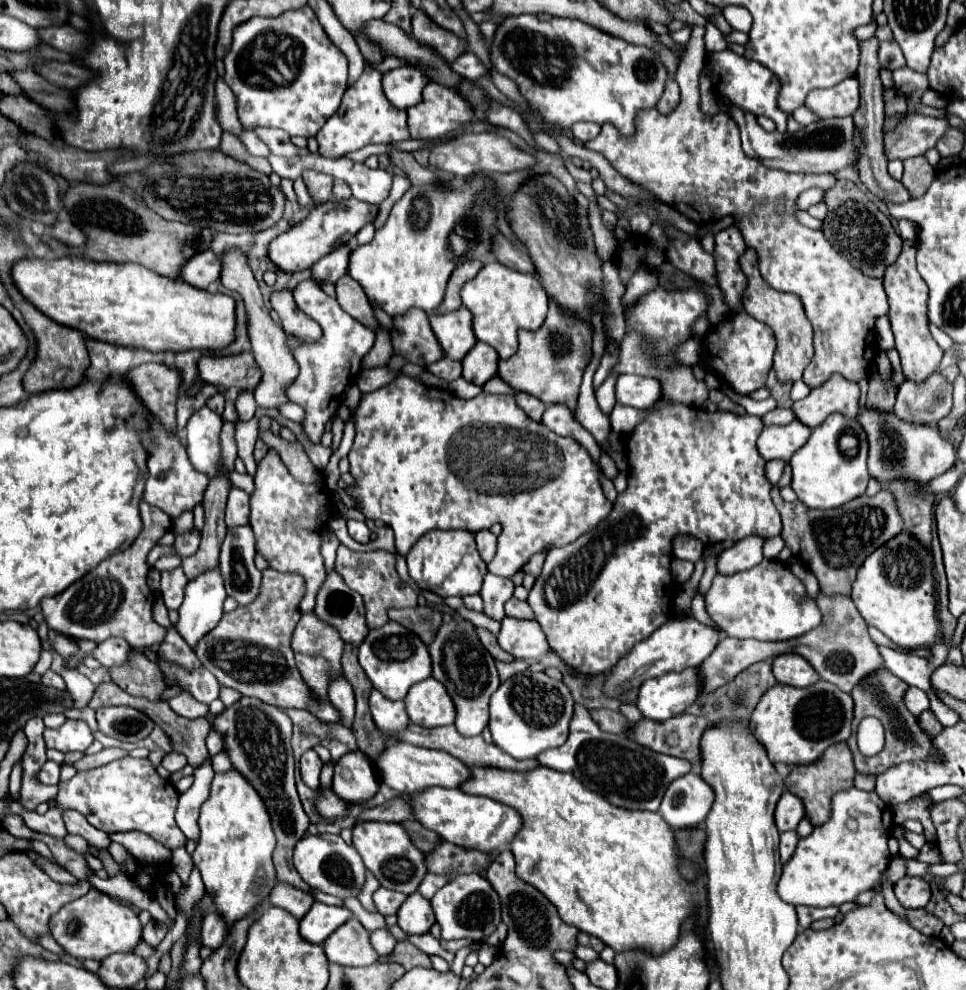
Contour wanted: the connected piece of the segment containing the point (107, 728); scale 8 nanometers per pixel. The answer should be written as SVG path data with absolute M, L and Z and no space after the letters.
M128 706L100 708L96 710L96 720L98 720L98 730L102 734L118 738L122 742L134 742L134 744L138 740L144 740L154 728L148 716Z

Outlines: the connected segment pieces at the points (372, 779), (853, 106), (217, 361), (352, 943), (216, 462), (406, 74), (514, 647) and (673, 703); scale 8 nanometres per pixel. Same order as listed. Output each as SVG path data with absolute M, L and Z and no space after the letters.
M356 750L344 754L334 764L332 788L340 798L356 804L356 802L370 800L378 792L380 782L368 756Z
M850 77L841 83L826 88L812 90L806 96L806 106L820 114L822 118L836 118L854 114L860 103L860 85L856 77Z
M240 352L230 356L200 356L198 372L202 380L226 390L254 390L262 378L262 372L252 352Z
M354 916L348 920L348 924L340 926L322 946L330 962L344 966L368 966L378 960L378 954L370 944L370 932Z
M208 406L196 410L186 426L186 450L198 472L208 472L212 478L220 466L220 414Z
M410 66L384 72L382 76L386 98L402 110L408 110L422 102L422 90L428 82L430 78L424 72Z
M504 618L498 634L498 644L520 660L532 660L544 656L548 650L548 642L544 640L544 632L536 620L518 620Z
M695 667L684 672L666 672L640 686L638 710L650 720L668 720L682 714L700 694L700 684Z

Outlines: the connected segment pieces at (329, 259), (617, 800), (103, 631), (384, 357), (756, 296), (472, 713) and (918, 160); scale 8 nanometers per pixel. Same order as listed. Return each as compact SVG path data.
M344 246L344 248L338 248L334 254L324 256L324 260L318 260L312 266L310 278L314 282L336 284L336 280L342 278L348 270L348 254L350 254L350 250L348 250L348 246Z
M576 704L568 740L560 748L548 748L540 752L536 760L558 772L574 774L586 788L602 794L614 806L650 812L656 812L660 808L668 784L676 776L688 774L688 770L692 770L692 764L688 764L686 760L676 760L674 756L652 752L650 748L644 748L626 736L602 732L592 720L590 712L580 704Z
M146 502L140 504L140 518L144 524L142 532L138 534L138 538L134 540L134 544L128 550L108 556L96 568L92 568L88 574L84 574L80 580L76 580L72 586L68 586L64 592L60 592L52 598L44 598L40 602L44 618L52 630L62 632L66 636L74 636L74 638L86 638L96 644L100 642L92 650L92 656L104 668L110 668L112 664L122 664L130 652L128 644L138 650L144 646L152 646L156 642L160 644L166 636L166 630L162 626L158 626L152 618L154 596L146 584L146 576L150 570L146 556L158 544L158 540L172 528L172 518L166 512L162 512L160 508L150 506Z
M378 328L376 332L376 342L372 346L372 350L364 356L362 360L362 368L376 368L376 366L386 366L388 360L392 358L394 350L392 350L392 342L390 342L390 334L386 328Z
M746 250L740 256L740 266L742 272L748 278L748 288L744 292L744 308L750 316L756 320L768 324L776 336L776 354L774 354L774 372L780 382L794 382L802 378L804 368L812 360L814 346L812 346L812 326L808 324L808 318L804 316L804 308L796 296L786 294L786 292L776 292L764 284L764 278L760 276L758 264L756 264L756 254Z
M452 618L450 622L442 622L428 650L432 656L432 676L446 686L456 704L458 732L464 736L478 736L488 726L488 704L490 696L500 686L500 678L494 658L476 636L476 626L464 618Z
M924 156L904 160L902 184L910 192L912 198L920 198L928 190L928 186L932 184L934 176L936 176L936 170L926 162Z

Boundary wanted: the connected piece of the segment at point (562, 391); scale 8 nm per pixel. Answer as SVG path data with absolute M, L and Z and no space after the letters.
M550 304L548 316L538 330L518 332L518 352L512 358L500 362L498 376L516 392L528 392L548 406L564 404L570 408L570 412L574 412L582 374L590 360L590 352L584 348L584 340L588 340L588 328L572 328L572 324L568 326L568 320L556 312L556 304Z

